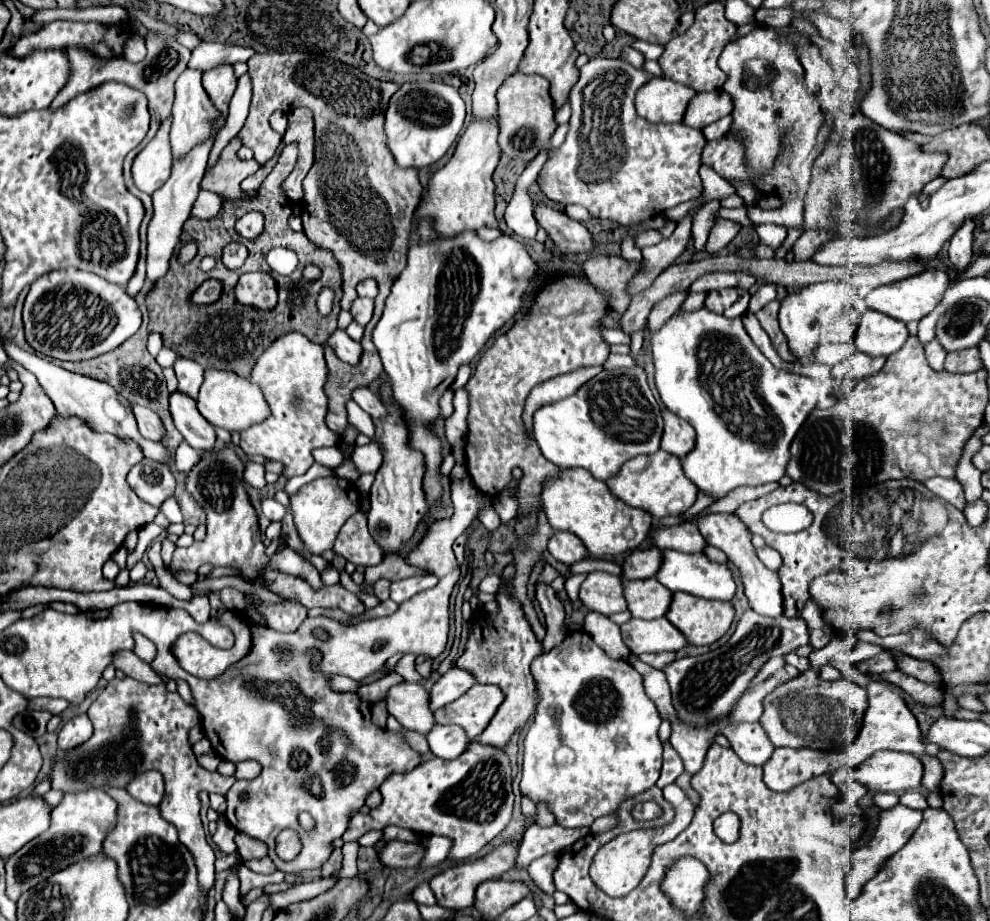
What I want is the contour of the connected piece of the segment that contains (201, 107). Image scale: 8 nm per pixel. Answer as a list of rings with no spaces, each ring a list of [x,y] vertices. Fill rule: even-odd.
[[[186,69],[176,81],[176,101],[172,107],[170,143],[172,143],[174,159],[182,159],[196,145],[210,139],[210,135],[214,133],[214,123],[216,123],[216,119],[220,119],[220,115],[222,113],[212,105],[210,97],[206,95],[206,91],[202,87],[202,73],[196,69]]]

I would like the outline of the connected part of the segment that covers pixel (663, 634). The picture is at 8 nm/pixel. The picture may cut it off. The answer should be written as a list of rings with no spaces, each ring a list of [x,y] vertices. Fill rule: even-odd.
[[[632,617],[628,623],[620,625],[620,631],[626,647],[634,655],[680,651],[686,645],[686,637],[674,625],[670,625],[666,617],[656,621],[640,621]]]

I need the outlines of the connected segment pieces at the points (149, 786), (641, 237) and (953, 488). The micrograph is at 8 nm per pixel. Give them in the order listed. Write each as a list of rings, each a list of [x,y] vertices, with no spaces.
[[[148,771],[148,773],[142,773],[140,777],[136,777],[126,787],[126,791],[134,799],[138,799],[146,805],[160,805],[162,797],[164,797],[164,781],[158,771]]]
[[[648,229],[635,237],[635,244],[638,248],[643,249],[644,247],[658,244],[660,239],[662,237],[660,237],[660,233],[656,229]]]
[[[932,477],[926,479],[924,485],[940,499],[944,499],[946,503],[952,503],[956,509],[964,511],[966,507],[966,499],[964,499],[964,491],[962,485],[956,479],[944,479],[944,477]]]

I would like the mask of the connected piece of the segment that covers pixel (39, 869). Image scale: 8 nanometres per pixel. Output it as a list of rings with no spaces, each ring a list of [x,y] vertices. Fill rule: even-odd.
[[[88,789],[84,793],[68,793],[52,809],[50,827],[36,839],[28,841],[18,853],[6,859],[6,895],[12,901],[18,901],[20,895],[40,881],[46,881],[52,873],[84,859],[96,855],[102,849],[102,841],[108,835],[108,829],[116,825],[116,801],[102,789]]]

